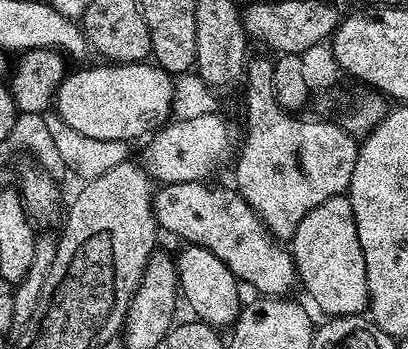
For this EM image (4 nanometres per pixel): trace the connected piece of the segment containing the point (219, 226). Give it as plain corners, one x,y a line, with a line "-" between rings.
175,182
156,189
153,198
158,227
185,240
186,245
198,244
211,250
236,274
238,281
250,284
254,293
265,298
285,298
293,283
298,283
297,267
292,251
269,233
261,216
241,197
236,187
212,188
212,183

